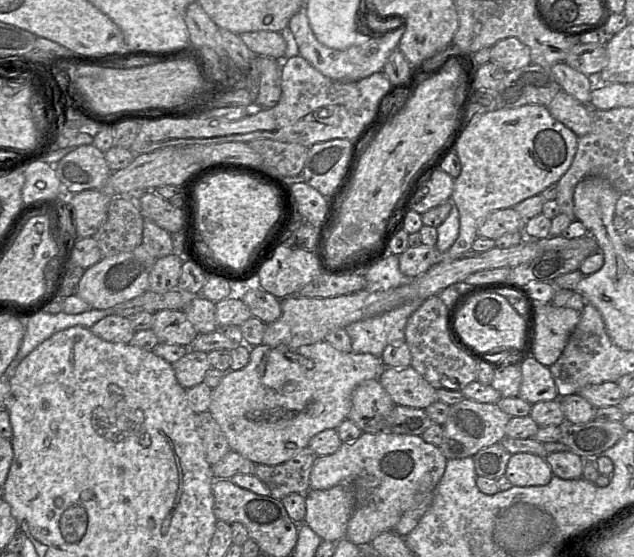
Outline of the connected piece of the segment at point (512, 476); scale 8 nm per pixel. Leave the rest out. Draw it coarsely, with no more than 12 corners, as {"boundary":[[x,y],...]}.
{"boundary":[[512,454],[504,474],[513,486],[544,486],[545,457]]}

